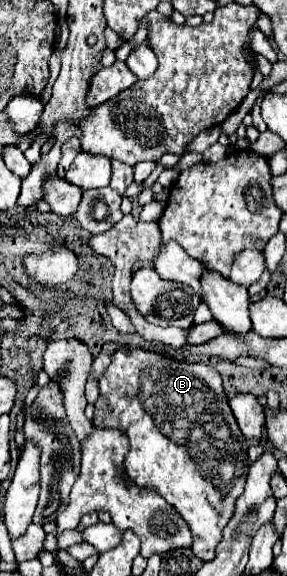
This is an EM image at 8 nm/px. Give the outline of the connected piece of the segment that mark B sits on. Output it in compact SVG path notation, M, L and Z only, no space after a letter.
M121 348L113 354L111 358L111 364L109 368L105 370L103 378L99 380L99 400L95 402L95 418L93 418L95 426L105 426L105 428L121 428L123 432L127 432L129 436L129 442L131 442L131 450L129 454L125 456L125 472L131 480L137 482L139 488L153 488L157 490L169 504L173 504L177 508L177 512L181 514L181 518L189 524L191 528L191 534L193 534L193 554L201 560L213 560L213 550L215 546L219 544L219 538L221 538L221 532L219 532L219 510L211 504L211 502L235 502L241 492L243 492L243 486L245 486L245 474L247 474L247 468L249 468L249 458L247 458L247 440L243 438L237 422L235 422L235 416L229 408L229 402L227 402L227 396L223 392L223 384L221 384L221 376L217 370L213 370L211 366L205 366L205 364L187 364L187 362L177 362L177 360L171 360L163 354L157 354L153 350L143 350L143 348Z

